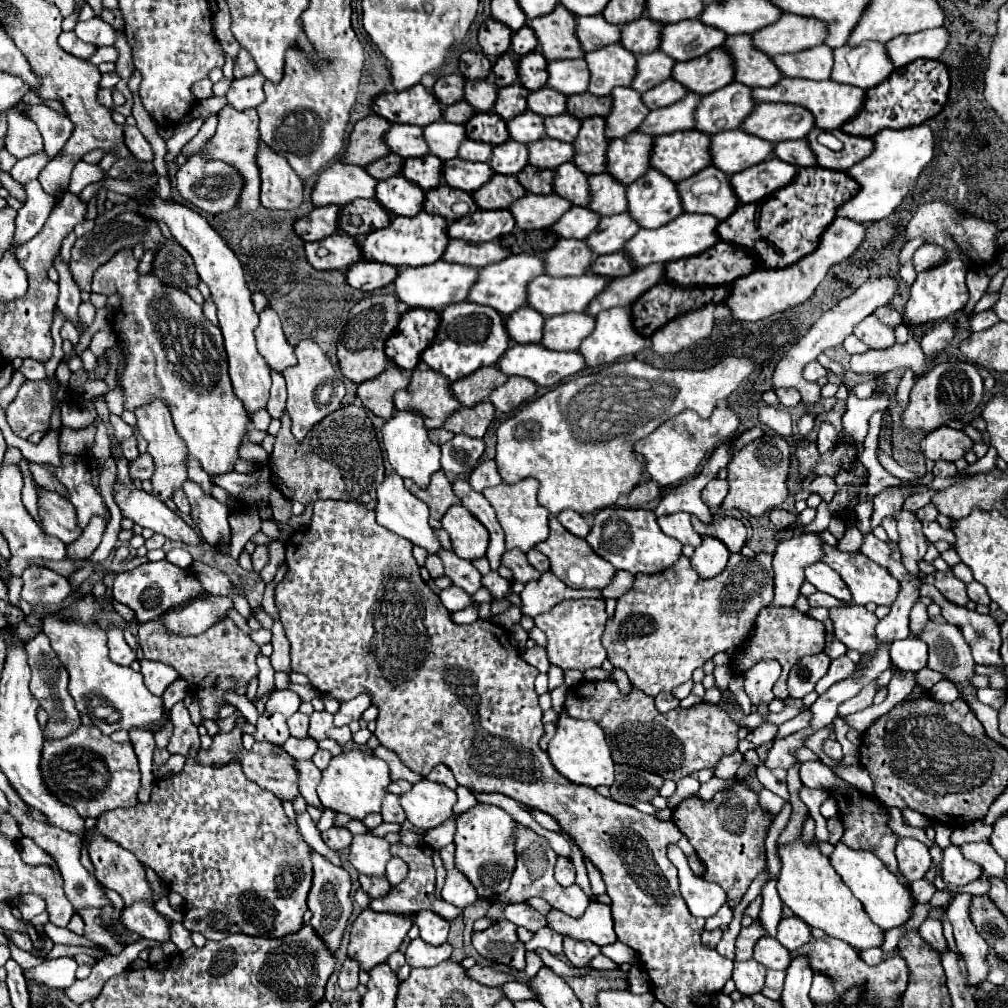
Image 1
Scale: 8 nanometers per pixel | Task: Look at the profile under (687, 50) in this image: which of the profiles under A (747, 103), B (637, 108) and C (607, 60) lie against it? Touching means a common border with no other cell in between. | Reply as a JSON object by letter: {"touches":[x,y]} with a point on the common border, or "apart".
{"A":"apart","B":"apart","C":"apart"}

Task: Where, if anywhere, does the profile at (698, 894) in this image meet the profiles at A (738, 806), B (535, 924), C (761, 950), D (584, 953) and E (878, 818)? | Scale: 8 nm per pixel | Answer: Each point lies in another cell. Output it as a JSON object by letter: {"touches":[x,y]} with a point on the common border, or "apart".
{"A":{"touches":[716,884]},"B":"apart","C":"apart","D":"apart","E":"apart"}

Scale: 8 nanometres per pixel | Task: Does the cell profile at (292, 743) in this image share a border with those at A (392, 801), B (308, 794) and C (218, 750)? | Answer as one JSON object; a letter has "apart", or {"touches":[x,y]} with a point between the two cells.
{"A":"apart","B":{"touches":[303,760]},"C":"apart"}

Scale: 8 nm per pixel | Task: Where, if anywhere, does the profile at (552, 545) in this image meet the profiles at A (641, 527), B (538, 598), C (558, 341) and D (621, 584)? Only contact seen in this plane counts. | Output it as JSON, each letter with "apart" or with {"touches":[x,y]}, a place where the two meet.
{"A":{"touches":[598,555]},"B":{"touches":[568,585]},"C":"apart","D":{"touches":[609,580]}}

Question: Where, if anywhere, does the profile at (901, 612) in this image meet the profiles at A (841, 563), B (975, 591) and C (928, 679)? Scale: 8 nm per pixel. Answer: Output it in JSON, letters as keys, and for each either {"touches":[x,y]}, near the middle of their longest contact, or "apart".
{"A":{"touches":[897,595]},"B":"apart","C":"apart"}

